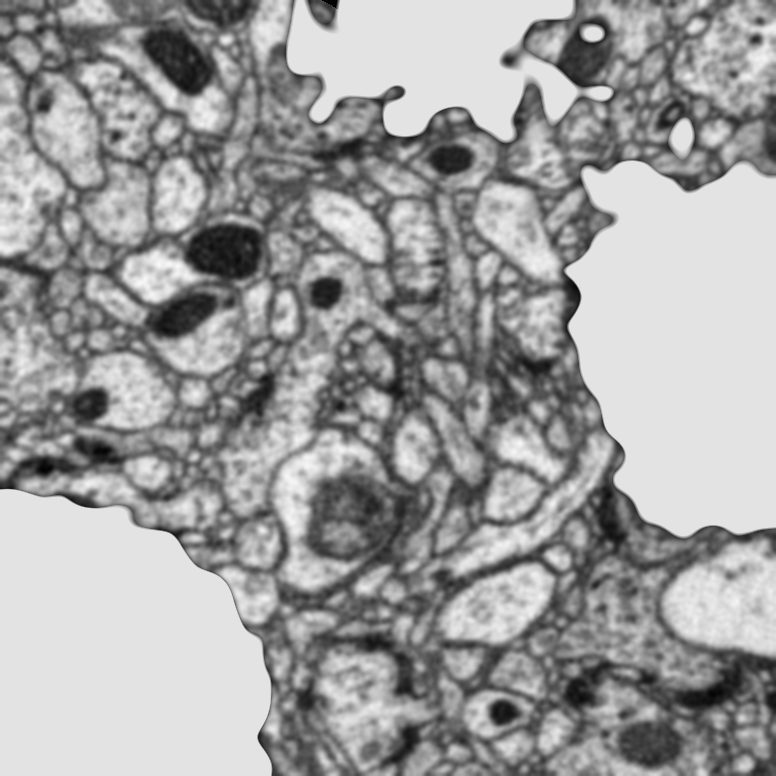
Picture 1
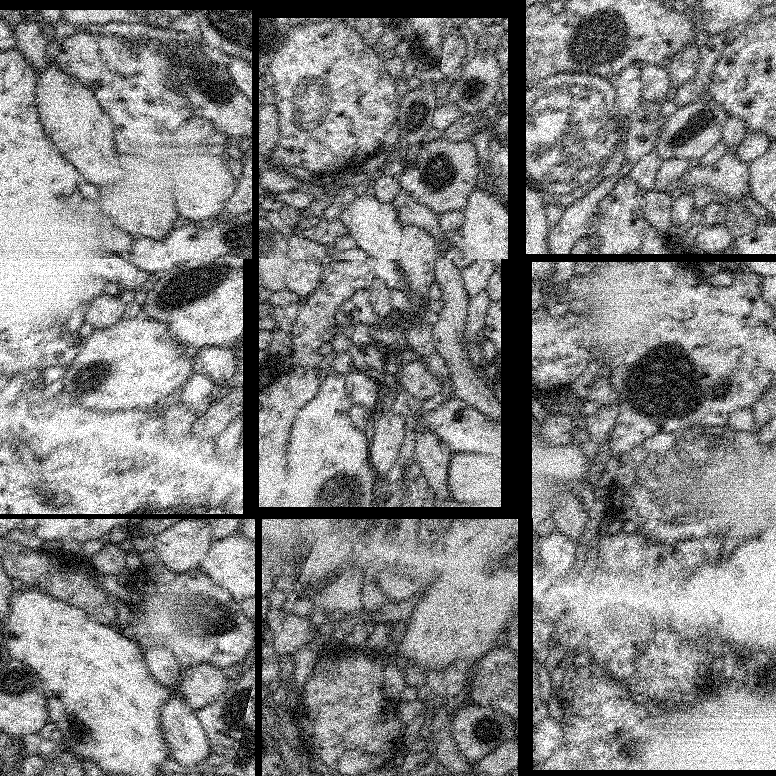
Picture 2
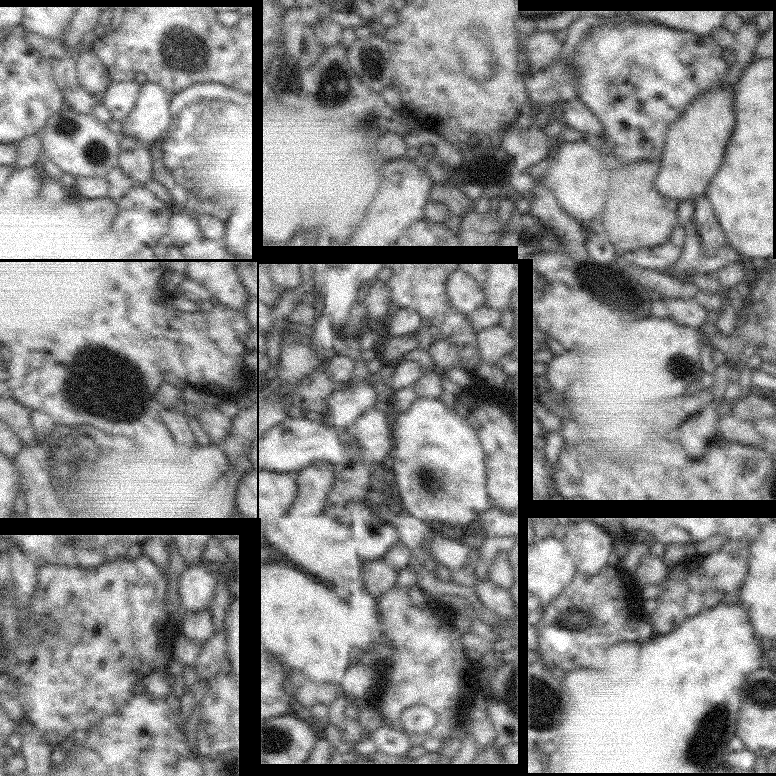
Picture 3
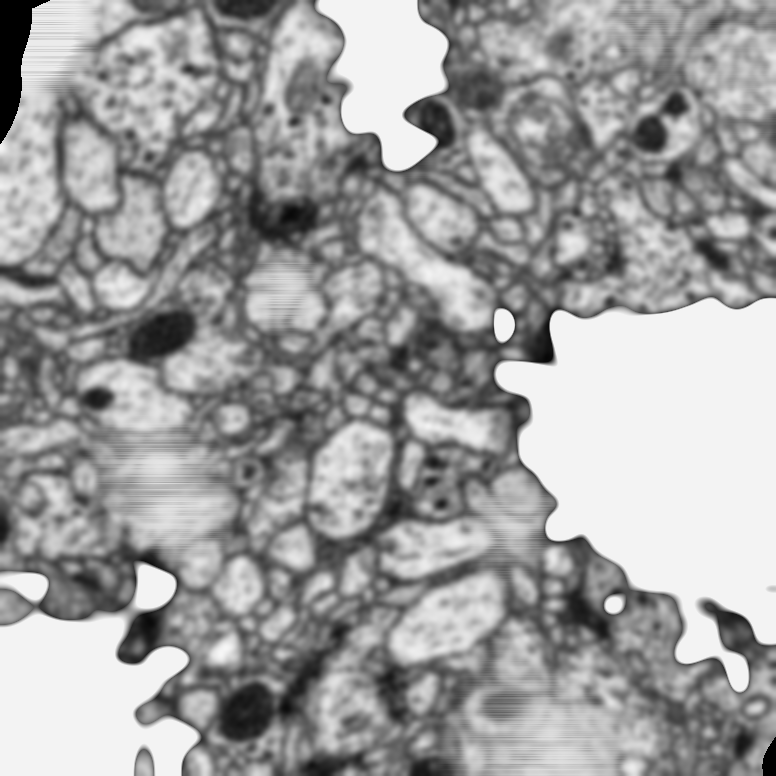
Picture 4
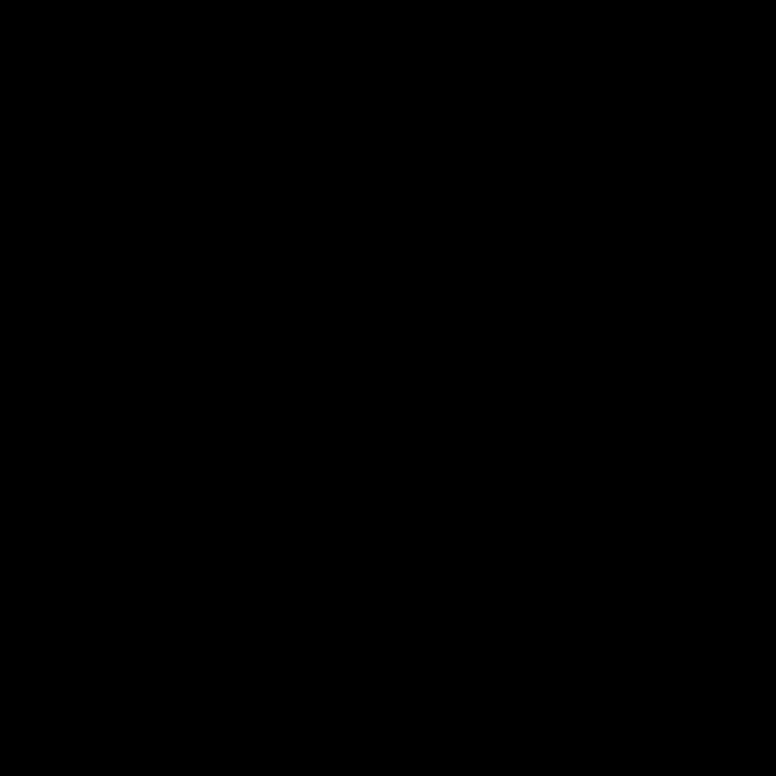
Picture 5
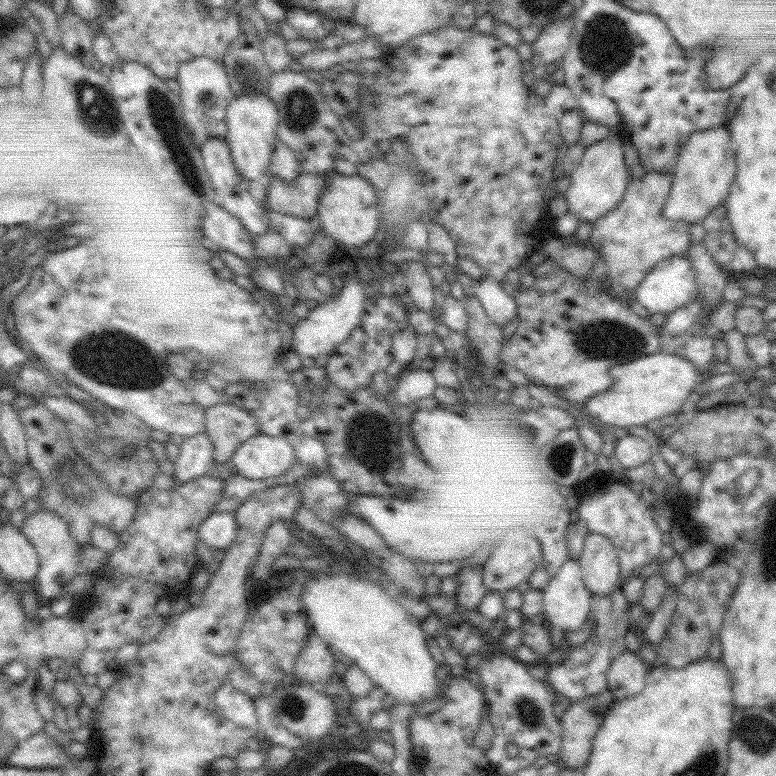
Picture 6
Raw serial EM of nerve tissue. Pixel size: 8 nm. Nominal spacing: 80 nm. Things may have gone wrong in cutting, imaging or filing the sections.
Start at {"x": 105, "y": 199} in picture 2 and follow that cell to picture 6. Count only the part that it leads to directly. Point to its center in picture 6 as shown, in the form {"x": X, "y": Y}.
{"x": 632, "y": 237}

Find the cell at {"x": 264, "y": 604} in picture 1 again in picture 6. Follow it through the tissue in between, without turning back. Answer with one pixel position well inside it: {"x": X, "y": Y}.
{"x": 566, "y": 598}

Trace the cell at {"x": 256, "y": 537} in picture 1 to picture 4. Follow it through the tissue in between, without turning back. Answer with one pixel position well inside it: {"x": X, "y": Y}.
{"x": 294, "y": 547}

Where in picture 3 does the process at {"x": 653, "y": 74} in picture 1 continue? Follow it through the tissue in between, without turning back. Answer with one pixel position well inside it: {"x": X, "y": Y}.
{"x": 92, "y": 73}

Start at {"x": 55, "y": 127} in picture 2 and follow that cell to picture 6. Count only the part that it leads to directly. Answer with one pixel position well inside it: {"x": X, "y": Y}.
{"x": 704, "y": 172}

